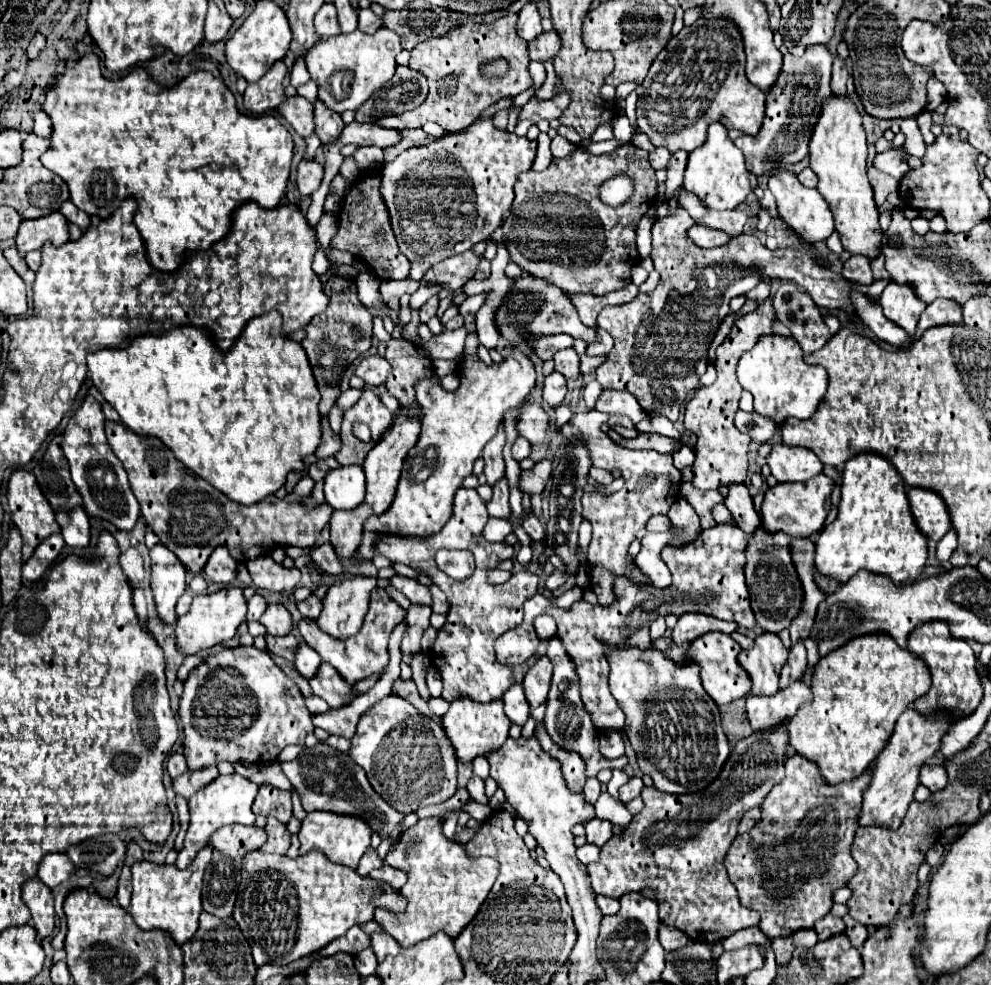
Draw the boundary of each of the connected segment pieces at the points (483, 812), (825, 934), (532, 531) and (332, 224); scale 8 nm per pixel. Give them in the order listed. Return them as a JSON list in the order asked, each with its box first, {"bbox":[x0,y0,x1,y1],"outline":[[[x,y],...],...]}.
[{"bbox":[464,801,490,821],"outline":[[[476,801],[468,803],[468,807],[466,807],[464,811],[468,811],[468,813],[470,813],[472,817],[476,817],[478,821],[484,821],[484,819],[490,815],[490,807],[488,807],[488,805],[480,805],[480,803],[476,803]]]},{"bbox":[814,913,844,941],"outline":[[[828,913],[826,917],[818,919],[818,923],[814,923],[814,931],[818,933],[820,941],[826,941],[826,939],[830,939],[834,935],[844,933],[844,923],[842,923],[840,917],[834,917],[834,915]]]},{"bbox":[524,513,544,543],"outline":[[[530,513],[530,517],[526,517],[524,521],[524,531],[530,535],[530,539],[534,543],[544,543],[544,527],[540,525],[540,521],[534,517],[534,513]]]},{"bbox":[316,215,338,247],"outline":[[[324,215],[316,227],[316,237],[318,237],[318,243],[322,247],[328,247],[330,245],[330,239],[334,237],[334,231],[338,229],[338,217],[332,217],[332,215]]]}]

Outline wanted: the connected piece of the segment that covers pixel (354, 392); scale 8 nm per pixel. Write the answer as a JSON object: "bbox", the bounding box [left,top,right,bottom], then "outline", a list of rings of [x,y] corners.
{"bbox":[338,389,364,409],"outline":[[[348,389],[348,391],[344,391],[344,393],[338,397],[338,405],[340,405],[342,409],[350,409],[350,407],[360,399],[362,391],[364,391],[364,389]]]}

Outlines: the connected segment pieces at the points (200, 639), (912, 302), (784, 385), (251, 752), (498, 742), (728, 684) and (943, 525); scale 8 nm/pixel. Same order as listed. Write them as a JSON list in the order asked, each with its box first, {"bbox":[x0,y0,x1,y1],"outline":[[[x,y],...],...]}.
[{"bbox":[176,587,246,655],"outline":[[[230,587],[210,595],[196,595],[190,611],[176,621],[176,647],[182,655],[196,655],[202,649],[226,643],[236,635],[238,625],[246,619],[246,599],[240,587]]]},{"bbox":[880,283,926,335],"outline":[[[888,283],[880,297],[880,307],[892,323],[902,327],[906,333],[914,335],[916,323],[920,319],[920,313],[926,309],[926,305],[914,295],[912,287],[900,285],[900,283]]]},{"bbox":[738,335,828,425],"outline":[[[770,335],[762,339],[752,351],[746,351],[738,363],[740,385],[754,395],[754,411],[776,425],[786,419],[810,419],[828,389],[828,373],[824,367],[810,367],[804,363],[804,353],[790,337]]]},{"bbox":[178,647,314,771],"outline":[[[238,647],[234,651],[234,665],[222,667],[218,663],[206,663],[190,671],[184,681],[178,715],[184,727],[184,757],[192,771],[218,765],[220,761],[242,761],[250,765],[274,763],[286,745],[304,743],[304,737],[314,731],[310,711],[304,705],[298,685],[274,665],[266,651],[258,651],[256,647]]]},{"bbox":[442,699,510,763],"outline":[[[458,699],[450,703],[448,713],[442,719],[442,727],[446,731],[446,737],[450,739],[458,761],[470,763],[478,755],[486,755],[490,751],[496,751],[498,747],[504,745],[508,739],[508,729],[510,729],[510,719],[506,719],[502,701],[498,703],[474,703],[470,699]]]},{"bbox":[686,633,750,705],"outline":[[[718,633],[698,637],[694,643],[690,643],[686,651],[686,661],[698,663],[702,667],[702,685],[716,705],[732,703],[740,697],[746,697],[746,691],[750,691],[750,679],[746,679],[746,671],[742,671],[742,667],[738,667],[736,661],[740,651],[742,647],[730,635],[718,635]]]},{"bbox":[906,487,950,541],"outline":[[[908,487],[906,497],[918,529],[922,529],[928,539],[940,541],[950,529],[950,515],[946,511],[946,505],[942,503],[942,497],[934,491],[918,487]]]}]

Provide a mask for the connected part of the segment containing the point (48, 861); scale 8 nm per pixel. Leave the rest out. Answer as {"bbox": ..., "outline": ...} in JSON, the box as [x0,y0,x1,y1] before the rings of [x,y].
{"bbox":[38,855,76,889],"outline":[[[46,855],[46,859],[42,861],[42,867],[38,869],[38,879],[54,889],[60,883],[68,881],[70,875],[76,873],[74,863],[68,859],[68,855]]]}

